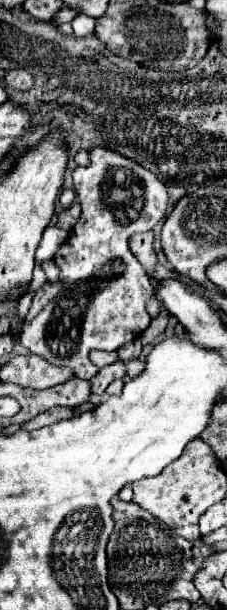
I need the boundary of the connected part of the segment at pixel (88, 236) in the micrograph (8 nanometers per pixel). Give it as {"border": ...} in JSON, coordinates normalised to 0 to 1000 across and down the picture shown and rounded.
{"border":[[[414,238],[388,254],[396,267],[317,280],[326,313],[344,320],[361,352],[352,362],[326,369],[326,389],[300,389],[238,418],[238,428],[264,438],[264,457],[238,467],[203,464],[150,480],[150,493],[106,523],[88,549],[88,562],[115,572],[203,585],[238,598],[308,602],[352,621],[405,621],[432,608],[432,602],[388,589],[396,572],[511,575],[529,566],[599,556],[661,533],[643,493],[678,487],[678,470],[617,428],[573,411],[564,395],[590,382],[661,379],[731,356],[740,343],[731,303],[617,267],[564,257],[529,257],[529,251],[493,251],[485,244],[432,238]]]}

